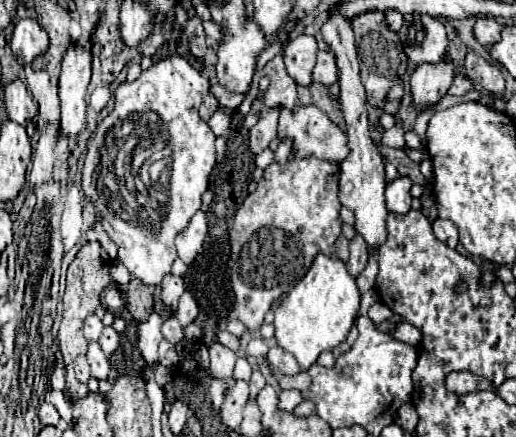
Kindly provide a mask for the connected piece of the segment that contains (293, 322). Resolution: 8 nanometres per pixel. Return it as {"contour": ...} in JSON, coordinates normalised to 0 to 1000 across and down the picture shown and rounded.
{"contour":[[[616,579],[589,629],[589,638],[547,684],[535,707],[535,780],[543,794],[562,803],[581,849],[597,849],[624,803],[655,794],[682,748],[698,707],[698,666],[690,638],[674,625],[671,602],[659,588],[636,588]]]}

